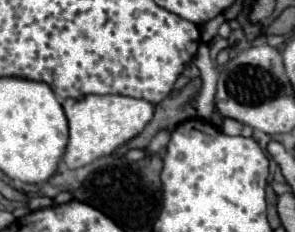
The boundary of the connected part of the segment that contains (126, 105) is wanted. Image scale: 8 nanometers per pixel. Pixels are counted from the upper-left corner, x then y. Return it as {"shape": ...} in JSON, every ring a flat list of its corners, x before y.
{"shape":[[83,96,63,100,63,110,69,122,69,144,63,162,69,168,81,168,97,158,113,154,119,146,137,136,153,118,153,104,129,96]]}

